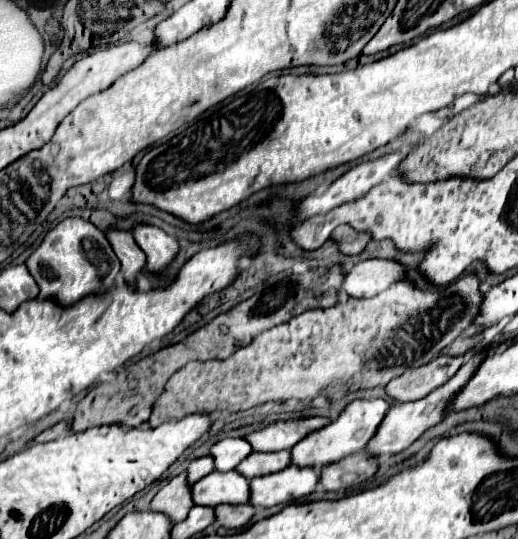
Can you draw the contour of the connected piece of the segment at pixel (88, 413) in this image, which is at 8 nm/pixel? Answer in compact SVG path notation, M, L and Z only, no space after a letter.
M331 264L327 268L309 270L305 276L283 278L283 280L267 286L265 290L255 292L249 300L239 302L237 306L233 306L225 314L219 314L209 324L205 324L199 330L195 330L193 334L189 334L185 340L181 340L173 346L161 348L159 352L129 364L127 368L117 372L117 376L111 382L101 382L99 386L91 388L87 392L87 396L79 402L77 412L73 414L71 432L79 432L79 430L93 428L93 426L103 426L103 424L113 424L113 422L127 424L127 426L143 424L149 418L149 414L153 412L153 402L157 402L157 398L161 396L161 390L165 390L165 382L169 382L169 378L181 366L185 366L191 360L205 362L205 360L213 360L213 358L227 358L235 352L235 346L249 344L263 330L269 330L277 324L283 324L291 316L301 314L303 310L317 308L317 306L319 308L333 306L339 298L335 288L341 286L343 280L345 280L345 268L341 264Z

